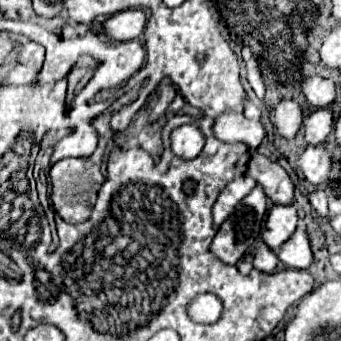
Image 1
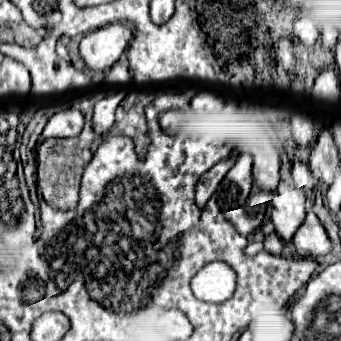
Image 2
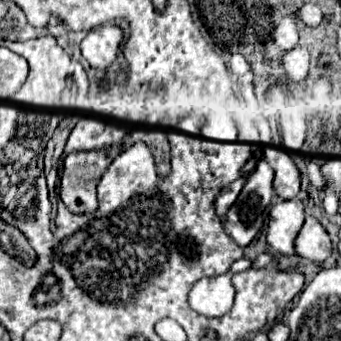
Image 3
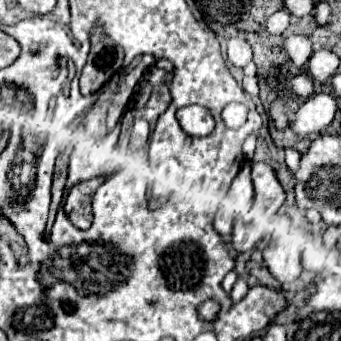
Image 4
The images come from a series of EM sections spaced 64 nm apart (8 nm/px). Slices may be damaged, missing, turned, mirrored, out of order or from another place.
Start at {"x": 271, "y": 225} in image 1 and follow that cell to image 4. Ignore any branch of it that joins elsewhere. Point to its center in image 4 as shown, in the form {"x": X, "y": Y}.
{"x": 283, "y": 252}

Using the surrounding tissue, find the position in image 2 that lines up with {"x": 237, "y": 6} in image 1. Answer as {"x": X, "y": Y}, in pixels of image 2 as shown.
{"x": 226, "y": 29}

